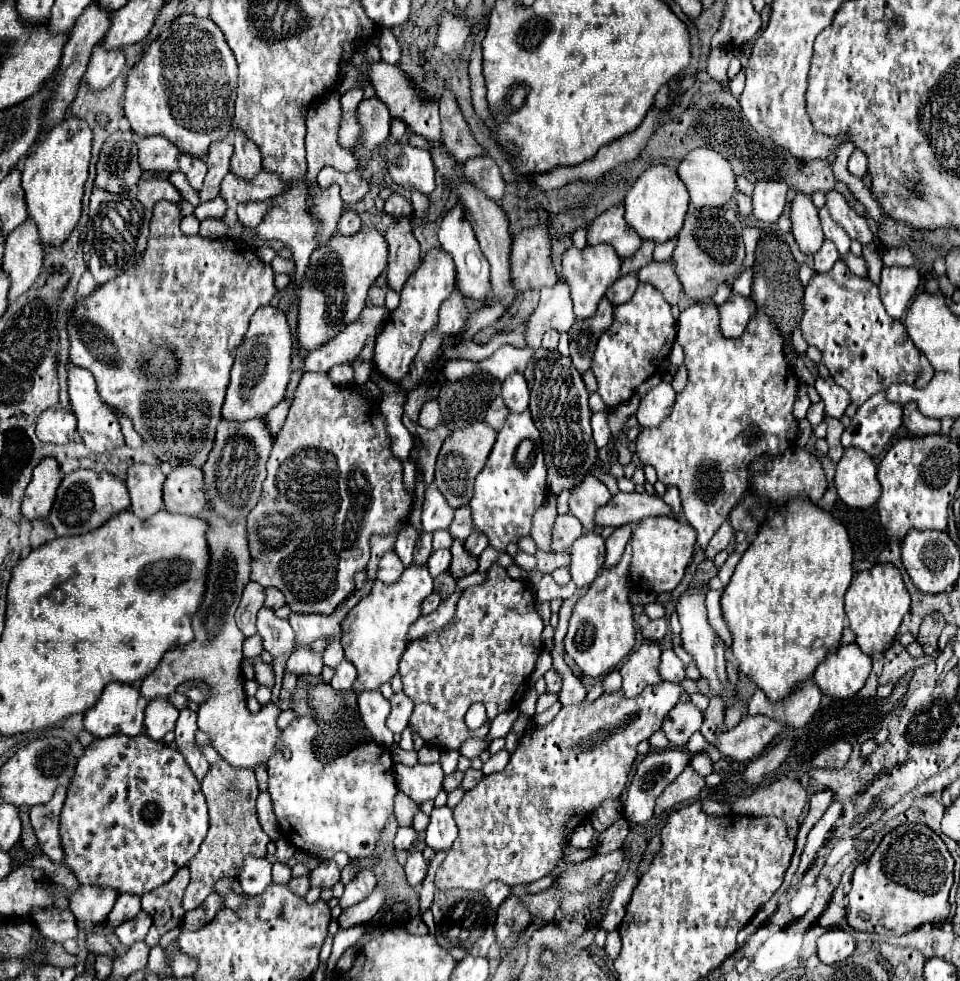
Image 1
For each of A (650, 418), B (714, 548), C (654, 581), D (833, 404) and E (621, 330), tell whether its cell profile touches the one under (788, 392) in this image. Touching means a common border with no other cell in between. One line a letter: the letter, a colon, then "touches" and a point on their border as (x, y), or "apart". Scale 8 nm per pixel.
A: touches (666, 417)
B: touches (714, 533)
C: touches (692, 526)
D: apart
E: touches (676, 329)

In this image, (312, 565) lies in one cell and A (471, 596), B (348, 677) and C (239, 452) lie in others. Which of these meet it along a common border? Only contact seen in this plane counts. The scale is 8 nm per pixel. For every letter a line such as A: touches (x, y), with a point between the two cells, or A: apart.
A: apart
B: apart
C: touches (264, 479)

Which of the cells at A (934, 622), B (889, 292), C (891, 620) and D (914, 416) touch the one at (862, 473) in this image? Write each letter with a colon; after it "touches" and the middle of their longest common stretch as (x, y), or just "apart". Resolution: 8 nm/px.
A: apart
B: apart
C: apart
D: apart

